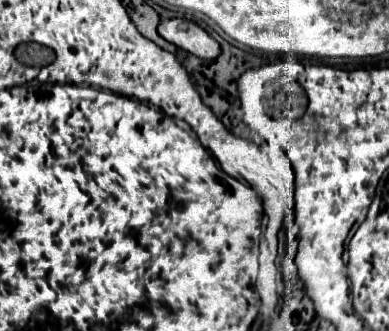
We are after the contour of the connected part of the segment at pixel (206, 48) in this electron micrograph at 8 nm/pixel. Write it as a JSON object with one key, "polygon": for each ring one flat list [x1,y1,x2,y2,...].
{"polygon":[[182,18,162,20,158,24,158,34,168,42,172,42,174,46,204,60,212,60,220,54,218,42,206,30,196,26,196,22,192,20,182,20]]}

